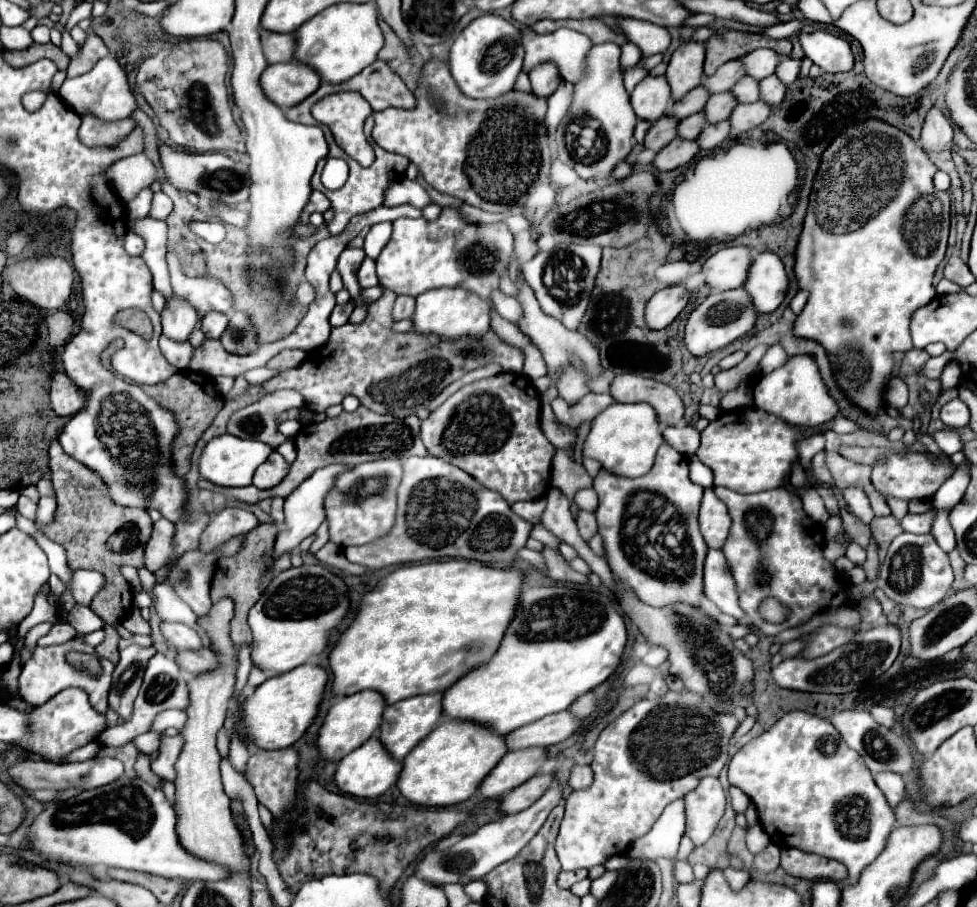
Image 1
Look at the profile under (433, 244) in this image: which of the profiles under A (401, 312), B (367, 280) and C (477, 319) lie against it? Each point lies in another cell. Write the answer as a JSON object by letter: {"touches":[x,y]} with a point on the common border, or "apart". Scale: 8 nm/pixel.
{"A":{"touches":[407,294]},"B":{"touches":[376,272]},"C":{"touches":[456,286]}}

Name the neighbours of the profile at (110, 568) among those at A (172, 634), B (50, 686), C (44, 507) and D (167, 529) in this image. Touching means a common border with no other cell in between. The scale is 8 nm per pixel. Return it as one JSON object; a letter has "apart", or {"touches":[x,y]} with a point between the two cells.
{"A":"apart","B":{"touches":[108,660]},"C":{"touches":[53,516]},"D":{"touches":[146,545]}}

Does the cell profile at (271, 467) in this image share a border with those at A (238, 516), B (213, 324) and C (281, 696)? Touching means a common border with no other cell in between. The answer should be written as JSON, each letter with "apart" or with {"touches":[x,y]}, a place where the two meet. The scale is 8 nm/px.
{"A":"apart","B":"apart","C":"apart"}

